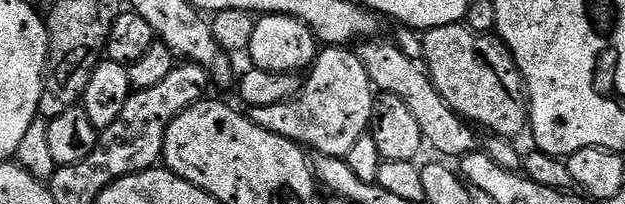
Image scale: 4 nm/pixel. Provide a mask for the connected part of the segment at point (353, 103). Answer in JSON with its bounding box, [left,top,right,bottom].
[252,47,374,158]

